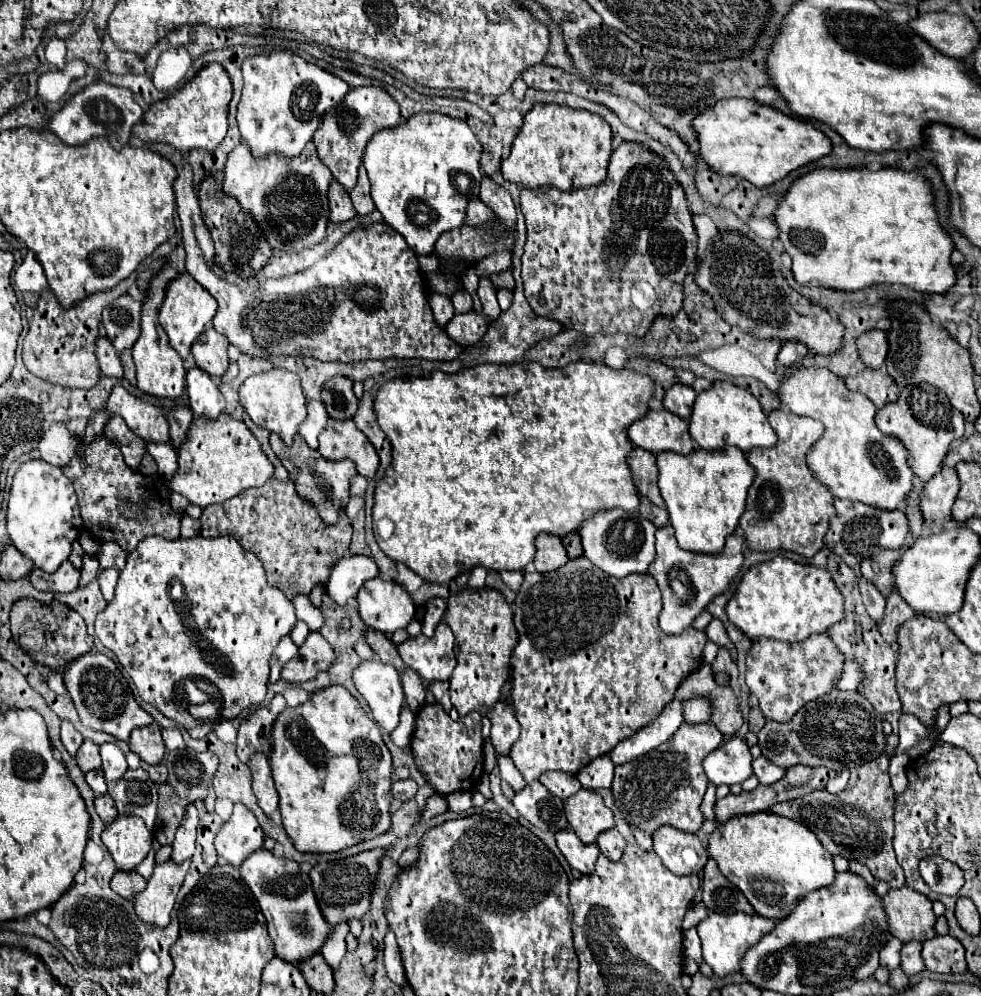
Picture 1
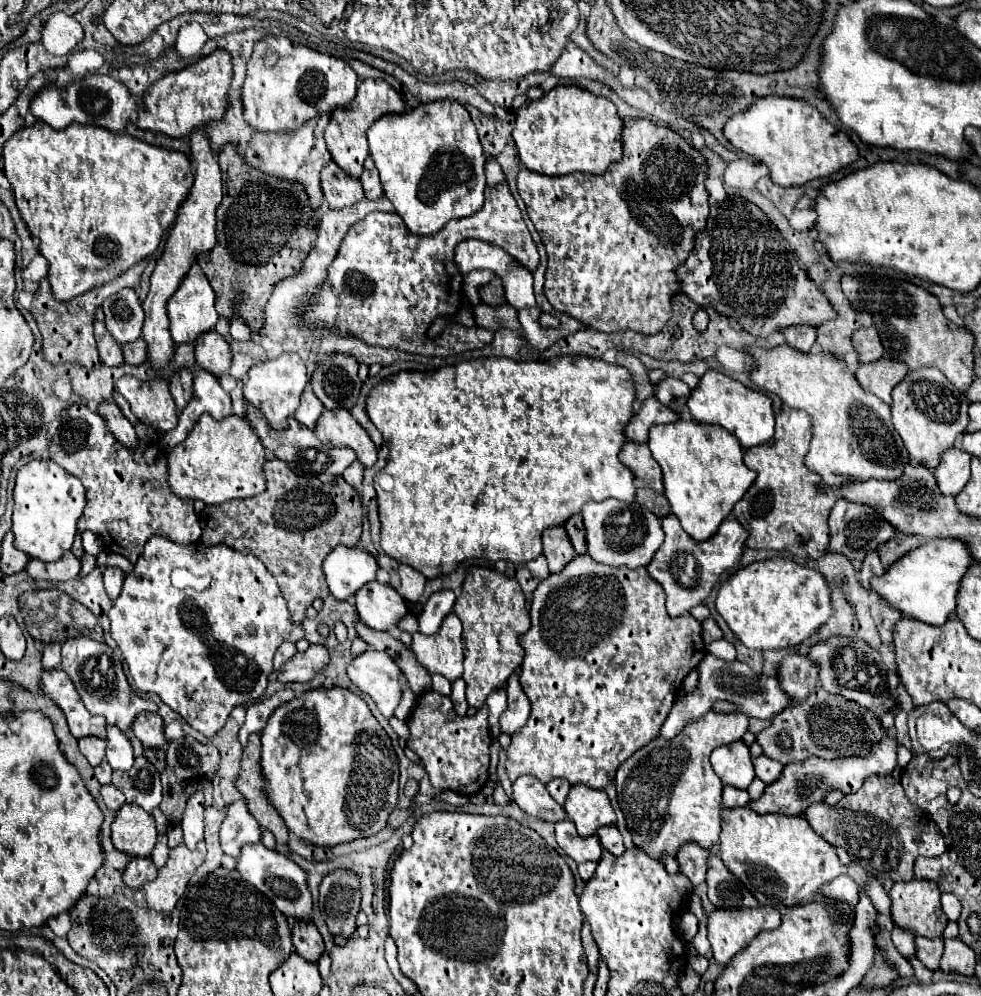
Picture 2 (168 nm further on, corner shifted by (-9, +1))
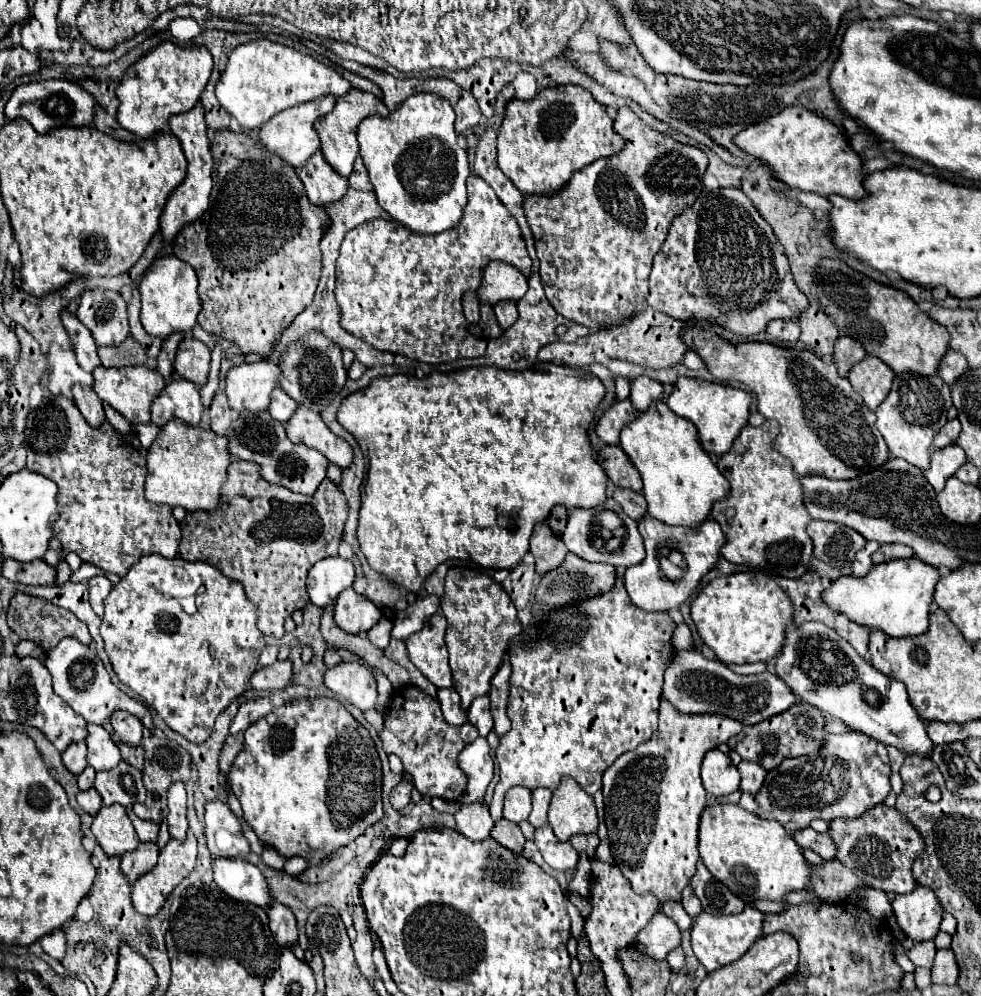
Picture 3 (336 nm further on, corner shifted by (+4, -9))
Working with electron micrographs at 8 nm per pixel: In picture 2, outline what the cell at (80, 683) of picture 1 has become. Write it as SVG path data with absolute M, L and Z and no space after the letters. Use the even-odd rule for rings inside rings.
M69 638L63 644L63 672L73 680L85 708L93 716L105 716L109 726L117 726L121 732L129 732L133 720L141 712L157 712L157 704L139 698L123 674L121 660L105 642L95 642L91 638Z

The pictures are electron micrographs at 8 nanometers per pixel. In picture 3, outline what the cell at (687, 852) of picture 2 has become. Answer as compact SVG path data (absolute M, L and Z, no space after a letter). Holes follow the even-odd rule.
M686 886L684 892L682 892L682 906L684 906L684 910L688 912L690 918L696 918L696 916L702 912L700 900L698 900L696 894L690 890L690 886Z

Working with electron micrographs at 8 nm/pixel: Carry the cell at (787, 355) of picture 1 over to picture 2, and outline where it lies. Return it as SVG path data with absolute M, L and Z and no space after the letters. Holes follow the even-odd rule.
M791 326L791 330L785 330L783 334L793 350L809 352L811 346L815 344L815 332L817 330L813 326Z

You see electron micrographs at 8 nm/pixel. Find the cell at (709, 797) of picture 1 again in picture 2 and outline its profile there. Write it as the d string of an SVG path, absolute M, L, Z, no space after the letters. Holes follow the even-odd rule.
M726 785L723 788L722 802L731 803L735 807L745 806L750 801L750 796L746 790L741 790L733 786ZM739 803L739 806L735 806Z

